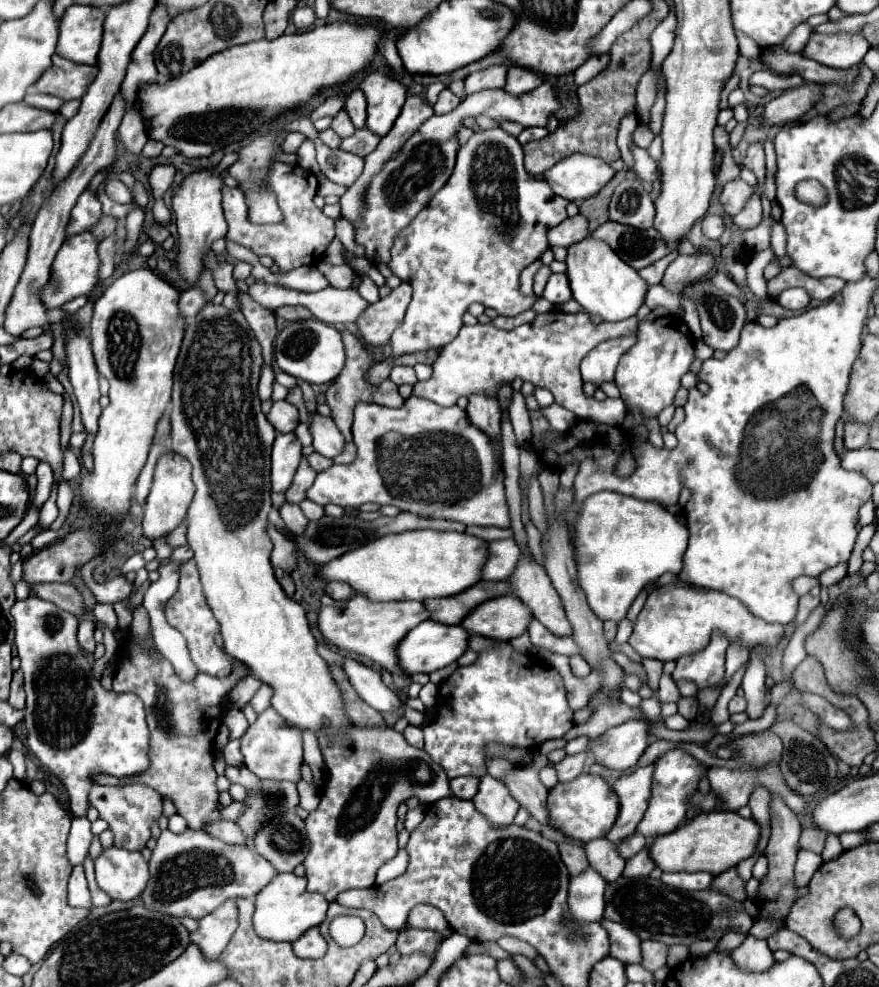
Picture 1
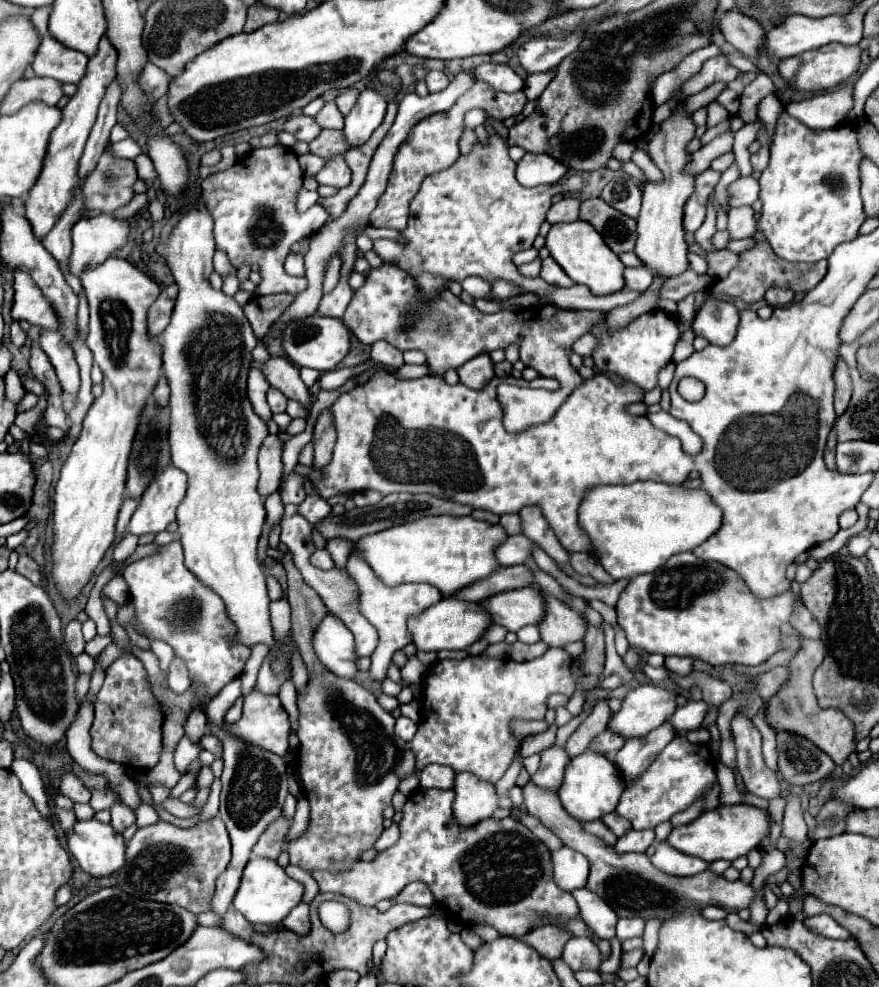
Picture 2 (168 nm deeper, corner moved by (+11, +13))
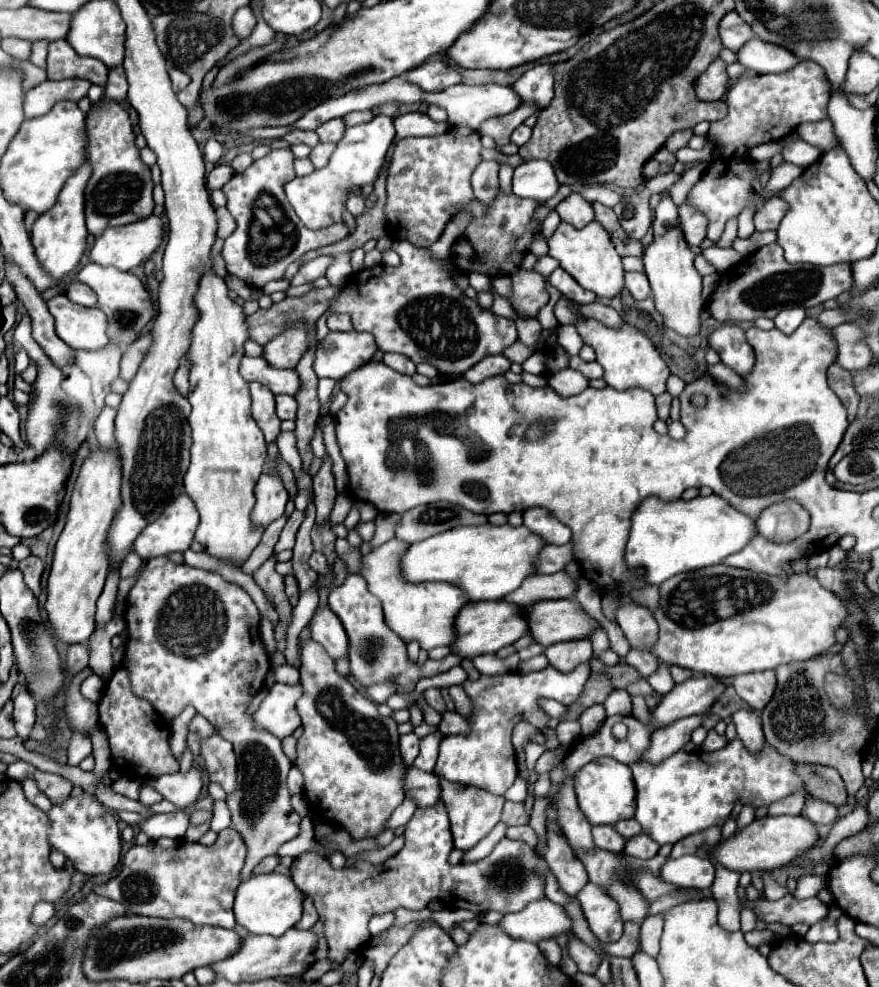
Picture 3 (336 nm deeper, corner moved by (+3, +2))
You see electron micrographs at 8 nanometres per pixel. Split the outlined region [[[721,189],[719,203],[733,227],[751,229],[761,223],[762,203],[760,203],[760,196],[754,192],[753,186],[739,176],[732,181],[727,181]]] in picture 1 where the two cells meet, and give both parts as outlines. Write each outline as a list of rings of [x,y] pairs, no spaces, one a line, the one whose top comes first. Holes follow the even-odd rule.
[[[740,176],[727,181],[721,189],[722,192],[718,197],[719,203],[729,219],[741,211],[747,199],[750,199],[754,192],[754,187],[743,181]]]
[[[753,192],[750,199],[747,199],[744,207],[742,207],[739,213],[730,219],[733,227],[739,226],[746,229],[756,227],[762,221],[762,203],[760,203],[760,196]]]

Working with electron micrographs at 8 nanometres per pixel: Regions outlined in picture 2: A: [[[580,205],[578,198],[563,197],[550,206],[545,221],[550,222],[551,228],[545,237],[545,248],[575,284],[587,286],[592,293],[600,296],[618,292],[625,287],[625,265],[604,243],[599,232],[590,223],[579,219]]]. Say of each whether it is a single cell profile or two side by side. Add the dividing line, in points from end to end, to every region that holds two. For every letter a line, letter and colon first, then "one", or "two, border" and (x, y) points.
A: two, border (578, 219), (564, 222), (551, 224)

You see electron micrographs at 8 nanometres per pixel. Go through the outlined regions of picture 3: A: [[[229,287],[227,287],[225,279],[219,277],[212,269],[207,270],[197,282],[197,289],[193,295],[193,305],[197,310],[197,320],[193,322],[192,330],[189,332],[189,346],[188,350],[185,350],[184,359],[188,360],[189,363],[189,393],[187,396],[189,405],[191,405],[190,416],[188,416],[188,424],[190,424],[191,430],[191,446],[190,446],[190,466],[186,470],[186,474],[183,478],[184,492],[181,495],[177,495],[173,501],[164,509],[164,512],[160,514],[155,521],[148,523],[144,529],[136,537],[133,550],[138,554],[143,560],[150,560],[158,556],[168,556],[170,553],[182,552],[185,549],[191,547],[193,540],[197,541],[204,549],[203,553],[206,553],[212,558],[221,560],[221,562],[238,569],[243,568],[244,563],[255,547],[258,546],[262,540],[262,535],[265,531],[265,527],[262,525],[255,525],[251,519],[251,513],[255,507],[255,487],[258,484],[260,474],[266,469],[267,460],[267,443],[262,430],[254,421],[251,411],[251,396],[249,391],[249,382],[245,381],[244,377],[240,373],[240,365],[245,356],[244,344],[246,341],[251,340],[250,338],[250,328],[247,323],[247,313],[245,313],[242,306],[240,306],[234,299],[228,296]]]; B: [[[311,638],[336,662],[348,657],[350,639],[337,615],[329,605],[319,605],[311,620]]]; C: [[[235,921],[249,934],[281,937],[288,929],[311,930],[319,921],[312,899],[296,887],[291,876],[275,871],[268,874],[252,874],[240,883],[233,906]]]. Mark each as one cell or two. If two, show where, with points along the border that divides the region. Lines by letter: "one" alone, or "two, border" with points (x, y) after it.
A: two, border (184, 490), (193, 501), (198, 513), (198, 521), (193, 534), (194, 539)
B: one
C: two, border (305, 896), (302, 904), (302, 913), (295, 923), (295, 927)

